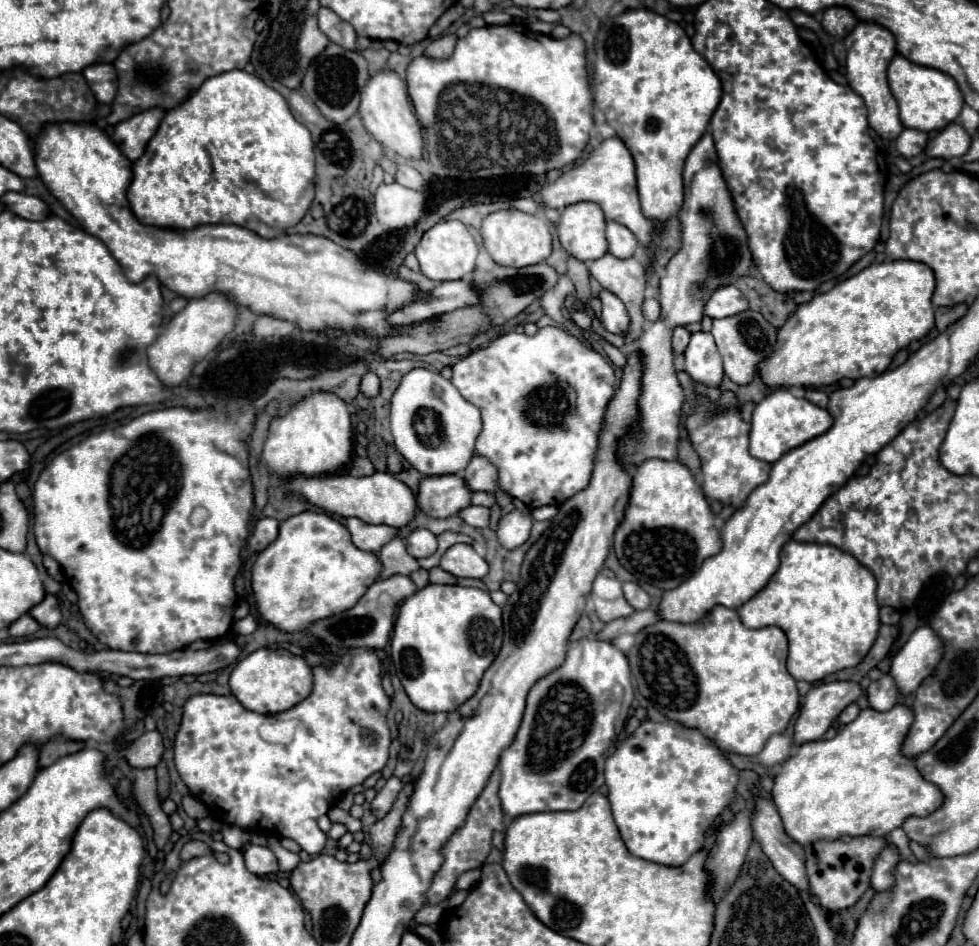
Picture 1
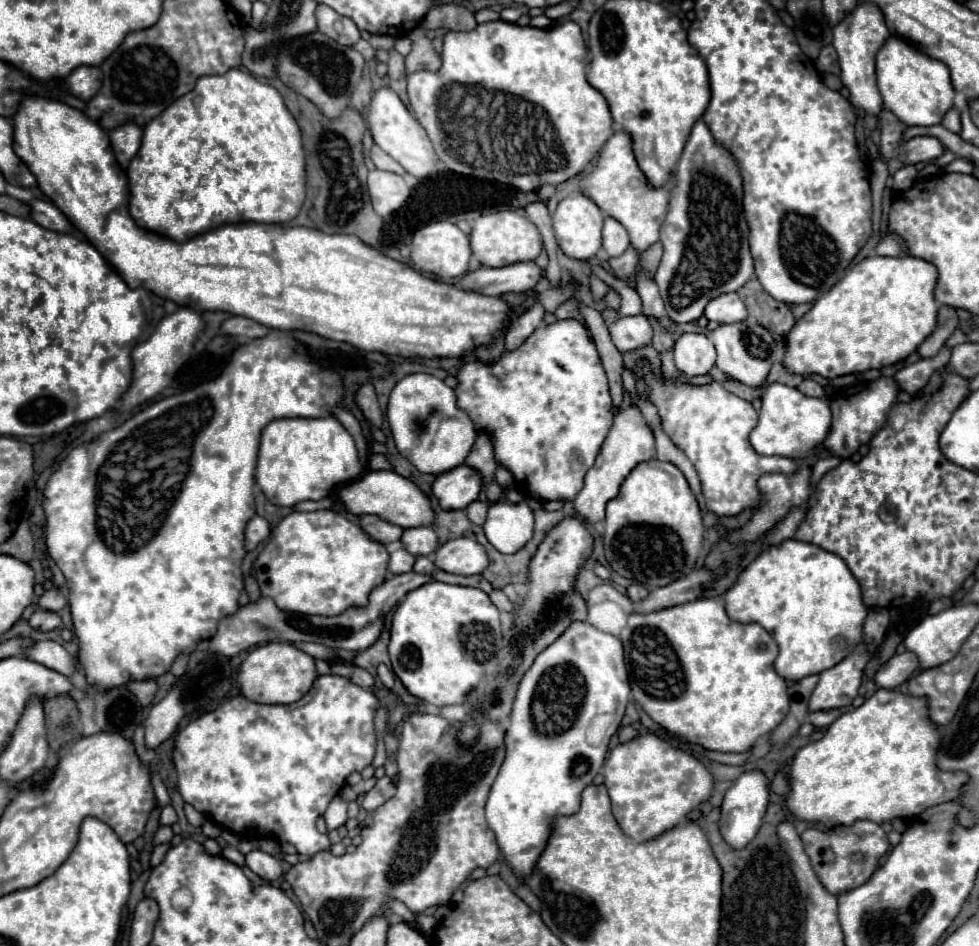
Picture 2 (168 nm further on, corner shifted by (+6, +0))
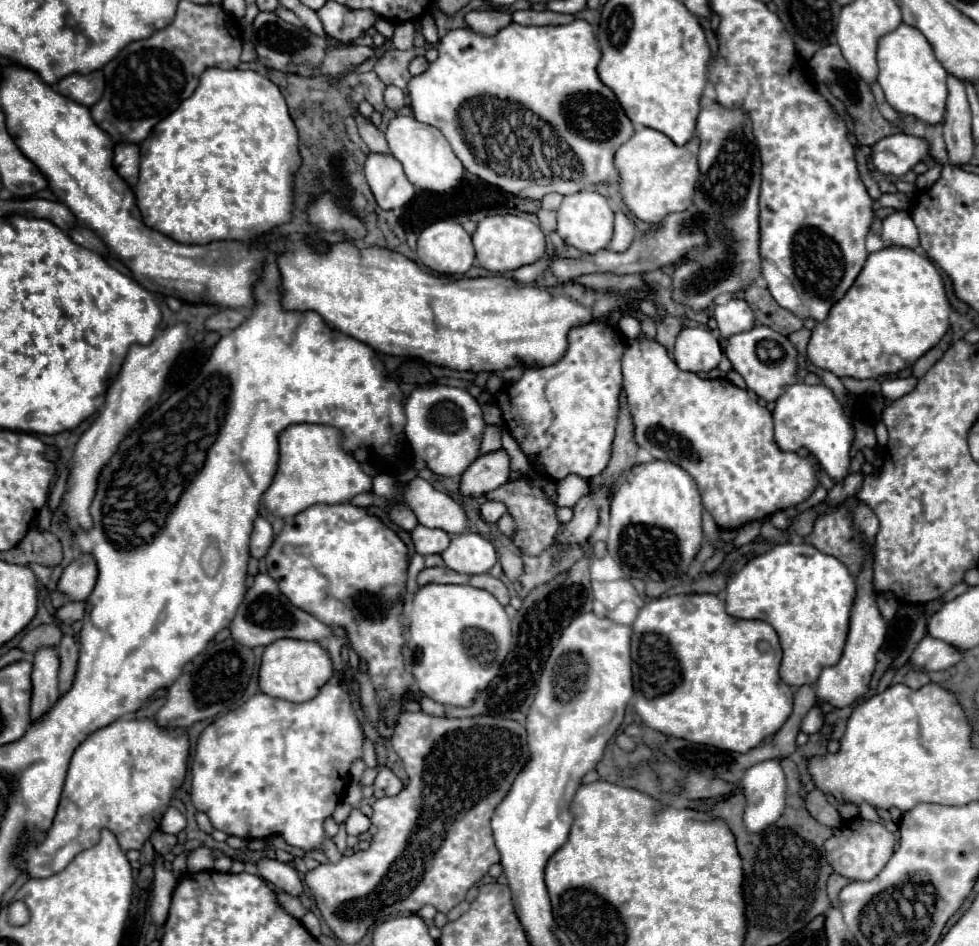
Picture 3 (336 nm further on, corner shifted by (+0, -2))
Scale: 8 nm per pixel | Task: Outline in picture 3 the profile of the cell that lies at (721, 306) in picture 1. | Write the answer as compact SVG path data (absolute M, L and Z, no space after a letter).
M729 298L725 304L715 306L715 320L719 324L721 340L727 342L733 334L747 332L755 326L755 316L745 300Z

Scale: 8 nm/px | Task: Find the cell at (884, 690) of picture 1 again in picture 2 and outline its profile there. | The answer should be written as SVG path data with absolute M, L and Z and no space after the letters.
M895 654L891 660L887 660L879 672L875 674L873 682L877 688L883 690L895 690L899 684L907 682L907 678L917 670L917 662L913 654Z

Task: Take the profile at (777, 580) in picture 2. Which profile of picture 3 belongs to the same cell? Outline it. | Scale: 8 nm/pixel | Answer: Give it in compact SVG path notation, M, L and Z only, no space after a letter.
M777 544L765 554L753 556L739 572L727 580L727 612L735 618L755 618L769 622L781 642L783 660L779 676L791 686L815 684L825 666L841 658L849 612L853 606L855 578L845 564L827 556L811 544Z

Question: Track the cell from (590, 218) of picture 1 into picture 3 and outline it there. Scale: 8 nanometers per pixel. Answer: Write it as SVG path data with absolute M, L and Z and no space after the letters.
M581 190L577 194L565 196L561 208L557 210L557 220L557 232L565 240L565 244L575 246L585 254L593 254L601 248L607 248L613 236L613 210L609 208L607 198L595 190Z

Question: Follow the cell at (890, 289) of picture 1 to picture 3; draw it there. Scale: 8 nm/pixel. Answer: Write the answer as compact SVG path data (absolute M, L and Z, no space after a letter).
M889 246L869 254L853 286L831 308L827 320L815 326L807 346L807 358L811 364L829 370L839 378L851 376L865 380L865 378L879 378L885 374L897 374L909 368L917 358L921 358L945 336L945 332L949 330L951 310L953 308L947 300L943 278L935 268L935 264L911 248Z

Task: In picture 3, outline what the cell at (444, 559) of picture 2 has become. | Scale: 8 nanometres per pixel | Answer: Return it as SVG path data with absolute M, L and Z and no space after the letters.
M475 532L455 536L441 556L447 568L461 574L485 574L497 562L493 544Z

